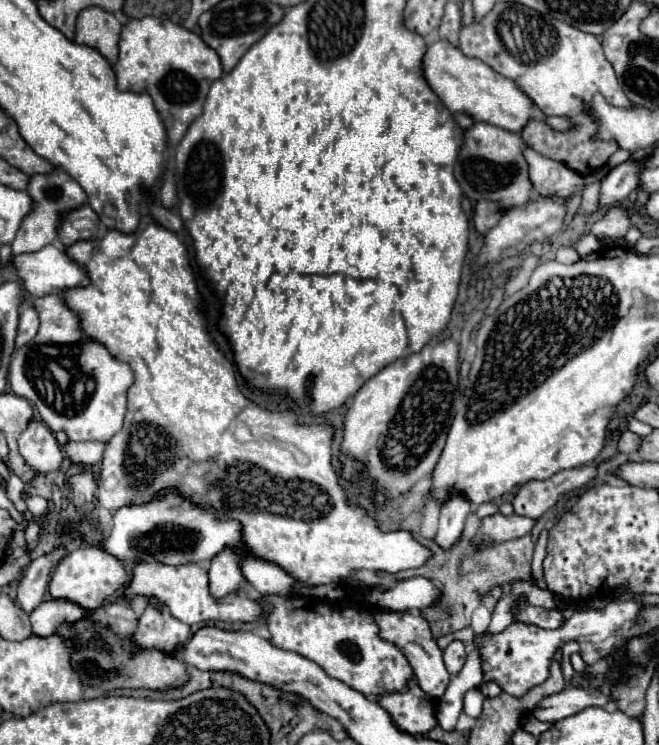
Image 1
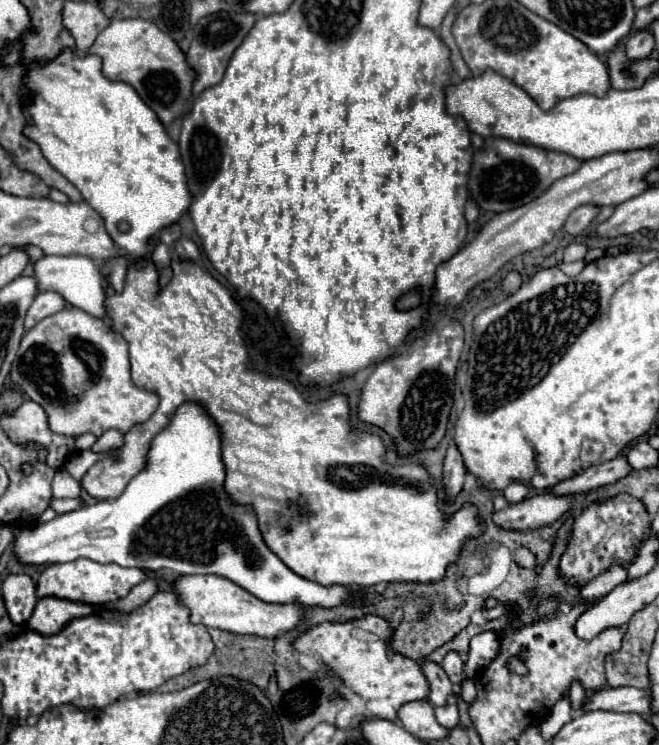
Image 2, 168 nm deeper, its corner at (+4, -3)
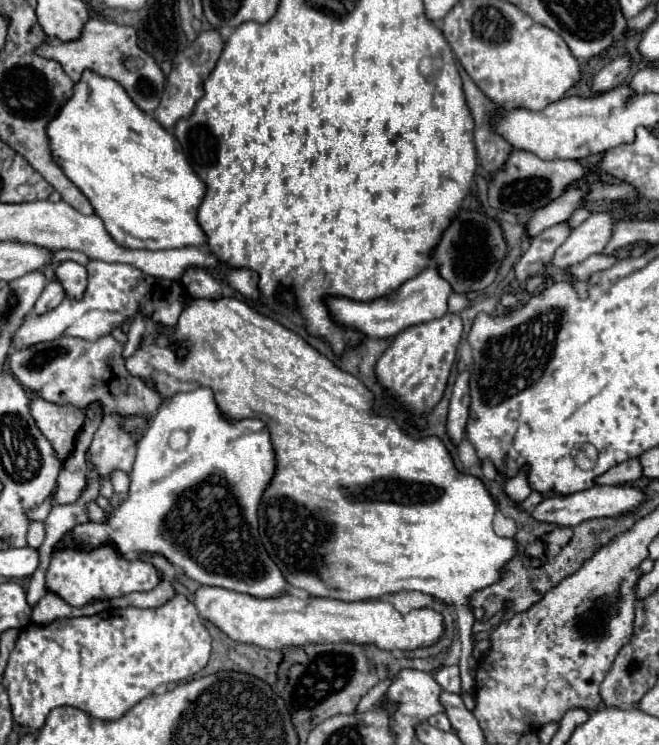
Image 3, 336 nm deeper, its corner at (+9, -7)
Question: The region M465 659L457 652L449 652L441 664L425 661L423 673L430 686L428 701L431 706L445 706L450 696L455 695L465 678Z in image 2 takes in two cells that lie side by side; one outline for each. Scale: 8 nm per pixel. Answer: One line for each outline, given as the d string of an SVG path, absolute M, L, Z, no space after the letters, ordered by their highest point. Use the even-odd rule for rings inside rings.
M449 652L440 664L441 668L445 670L445 674L449 677L452 685L456 690L459 690L465 678L464 672L465 659L462 659L457 652Z
M425 661L422 664L423 673L430 686L428 701L431 706L445 706L450 696L455 695L456 689L449 677L438 663Z

